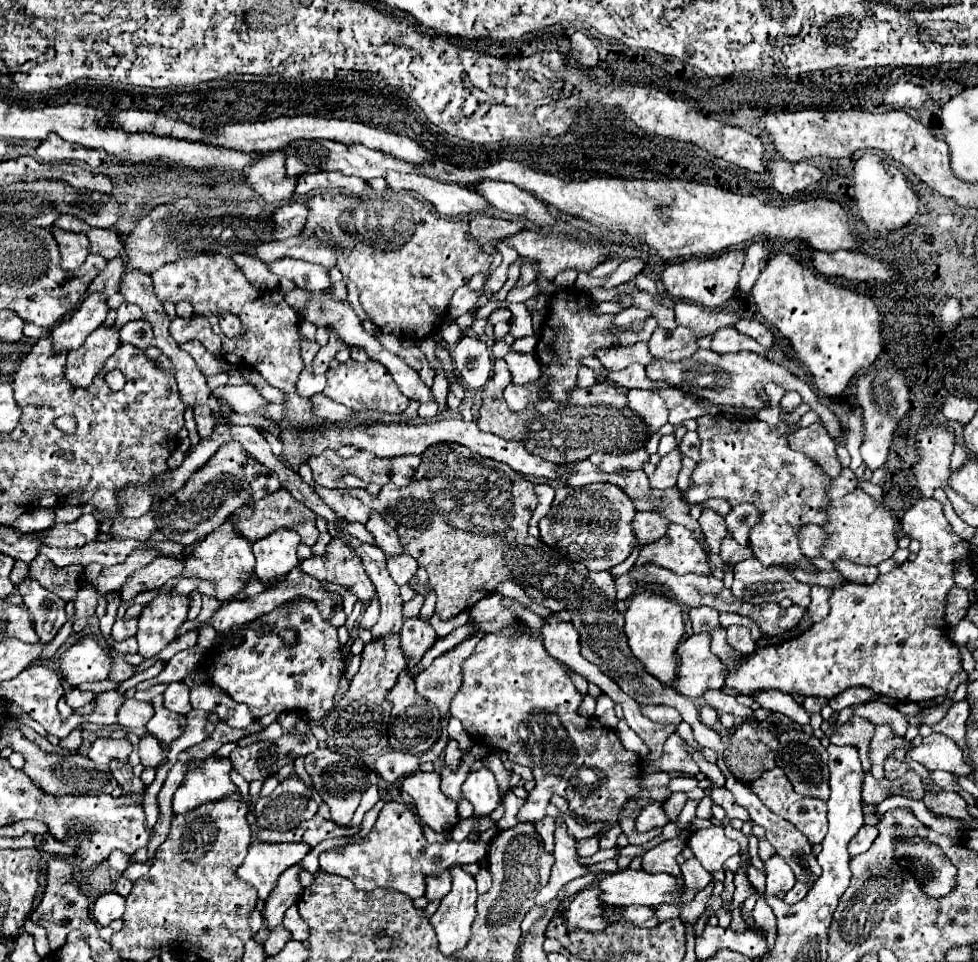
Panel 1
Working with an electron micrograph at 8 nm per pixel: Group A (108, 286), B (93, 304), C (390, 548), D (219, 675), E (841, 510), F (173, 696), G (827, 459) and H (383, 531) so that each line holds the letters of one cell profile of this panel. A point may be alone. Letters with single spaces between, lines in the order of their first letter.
A
B
C H
D
E
F
G

